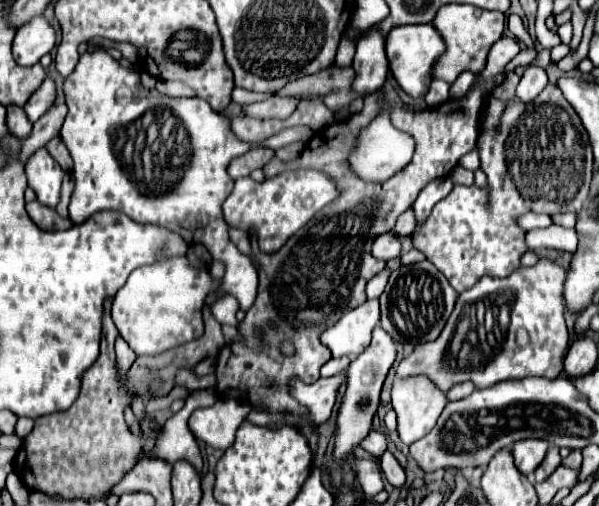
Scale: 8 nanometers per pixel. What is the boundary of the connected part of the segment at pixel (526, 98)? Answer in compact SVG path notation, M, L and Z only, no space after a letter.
M527 66L517 86L517 96L523 102L531 102L547 84L547 72L541 66Z

